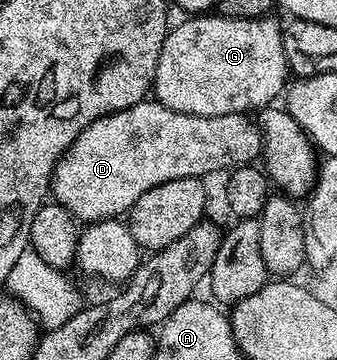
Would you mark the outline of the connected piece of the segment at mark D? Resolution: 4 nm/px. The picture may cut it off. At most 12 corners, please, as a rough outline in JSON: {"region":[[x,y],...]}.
{"region":[[144,100],[90,122],[51,173],[80,223],[149,188],[254,163],[246,113]]}

